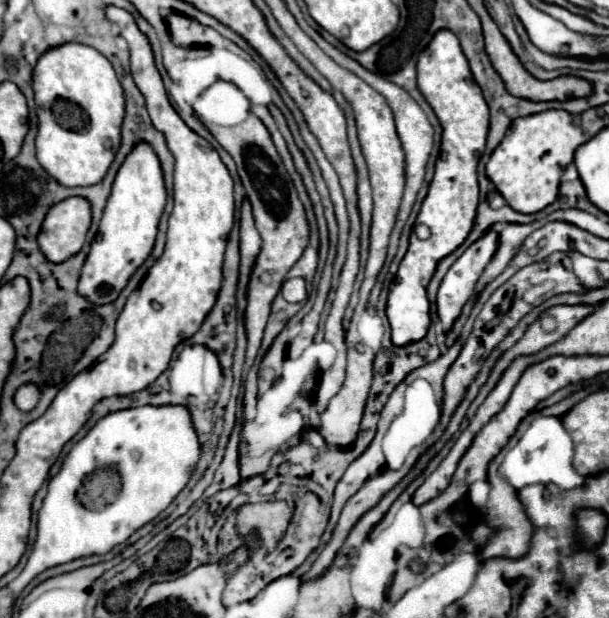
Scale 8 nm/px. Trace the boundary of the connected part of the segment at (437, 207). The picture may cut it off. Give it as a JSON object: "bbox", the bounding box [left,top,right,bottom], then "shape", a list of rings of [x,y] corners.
{"bbox":[387,29,489,345],"shape":[[[443,29],[439,31],[417,61],[417,87],[425,101],[433,107],[441,127],[441,161],[435,163],[435,177],[429,185],[429,193],[417,215],[417,223],[431,229],[431,237],[421,241],[411,235],[409,249],[399,265],[397,281],[389,289],[387,319],[391,325],[393,345],[409,345],[427,335],[429,329],[429,299],[427,285],[437,269],[437,263],[453,253],[469,235],[475,219],[475,209],[479,201],[477,185],[477,163],[485,149],[485,139],[489,131],[489,109],[475,83],[469,63],[461,51],[459,39]]]}

